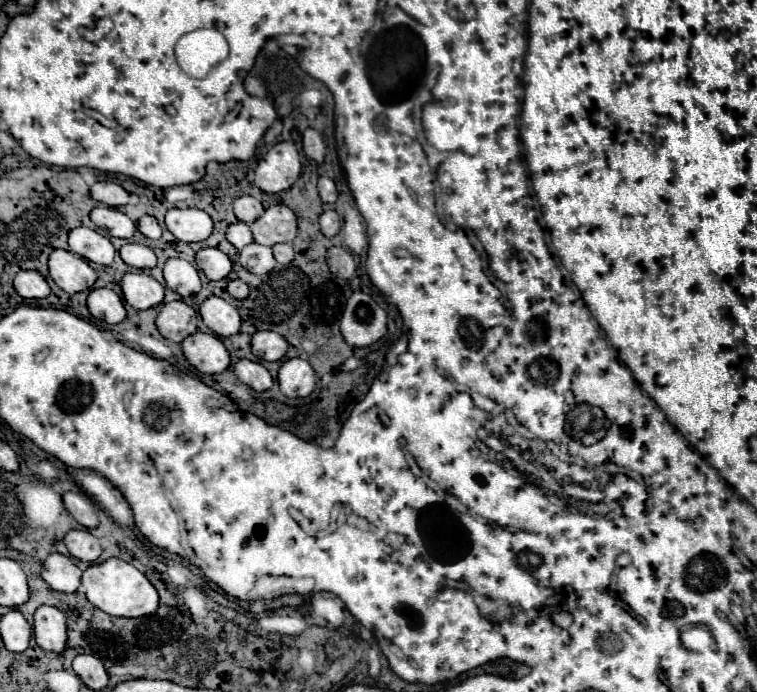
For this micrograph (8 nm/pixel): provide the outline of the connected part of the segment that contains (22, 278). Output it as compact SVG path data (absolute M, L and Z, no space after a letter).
M22 271L14 277L14 289L24 299L44 299L50 295L46 279L38 271Z

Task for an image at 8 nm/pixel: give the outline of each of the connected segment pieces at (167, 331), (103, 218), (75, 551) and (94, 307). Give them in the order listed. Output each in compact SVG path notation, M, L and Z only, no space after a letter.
M184 301L164 303L156 317L156 327L168 341L182 343L196 331L196 311Z
M106 205L96 207L96 209L90 213L90 219L92 219L92 223L94 223L96 227L104 229L106 233L110 233L110 235L114 235L114 237L130 239L130 237L134 235L134 231L136 231L134 221L132 221L128 215L124 215L122 211L114 209L114 207L106 207Z
M72 529L64 537L64 545L68 547L72 557L86 561L86 563L94 563L102 553L100 539L94 537L88 529Z
M92 289L86 305L88 305L88 311L92 313L92 317L106 321L110 325L120 323L126 317L124 303L112 289Z

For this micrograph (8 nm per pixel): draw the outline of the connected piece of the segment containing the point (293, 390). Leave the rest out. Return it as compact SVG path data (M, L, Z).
M294 357L282 363L282 369L278 371L278 383L282 375L282 387L280 391L286 397L308 397L314 391L316 375L308 361Z

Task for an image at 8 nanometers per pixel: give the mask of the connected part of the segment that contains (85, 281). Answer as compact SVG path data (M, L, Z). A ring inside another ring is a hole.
M56 249L48 259L48 269L52 281L70 295L92 289L96 281L96 271L88 265L84 257L72 251Z

